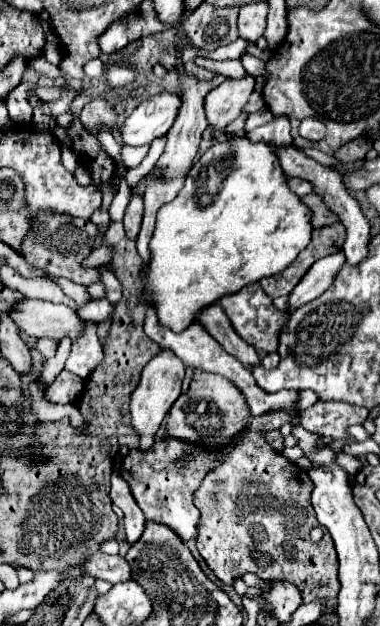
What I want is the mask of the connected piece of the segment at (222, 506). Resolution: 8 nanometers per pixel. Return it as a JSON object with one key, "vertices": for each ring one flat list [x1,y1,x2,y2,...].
{"vertices":[[273,411,265,413,261,417,251,417,249,421,249,433,241,439,239,445,233,447,233,451,221,461,219,467,215,467,201,483,201,487,195,493,195,505,201,511,201,525,197,535,196,546,209,565,209,569,225,583,233,585,235,577,241,577,243,573,251,571,259,575,265,581,271,579,283,579,297,585,301,591,303,603,321,601,329,609,337,607,337,589,339,585,338,559,333,549,333,539,325,531,323,541,313,543,309,539,309,531,315,527,315,513,313,505,309,501,309,493,313,489,313,483,309,481,307,471,299,469,291,461,287,461,279,451,275,451,265,437,261,437,261,429,279,429,289,421,289,413,285,411]]}

